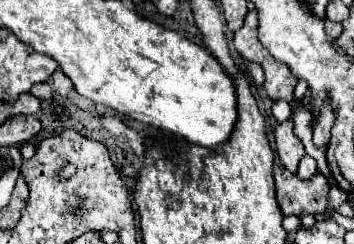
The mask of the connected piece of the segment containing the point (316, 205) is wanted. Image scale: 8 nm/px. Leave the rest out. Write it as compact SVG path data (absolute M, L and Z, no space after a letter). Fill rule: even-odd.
M279 171L275 173L275 185L277 185L277 199L281 205L281 211L285 215L317 215L323 213L327 207L327 179L317 173L309 181L301 181L297 177L285 179Z

